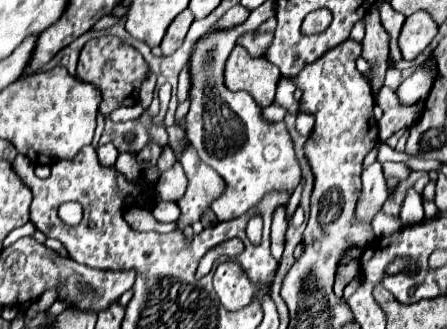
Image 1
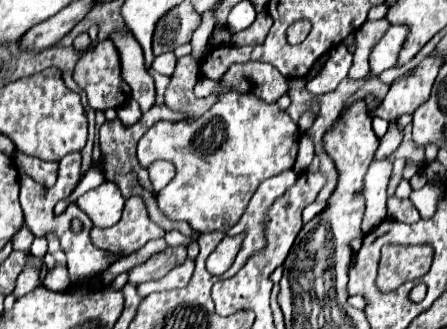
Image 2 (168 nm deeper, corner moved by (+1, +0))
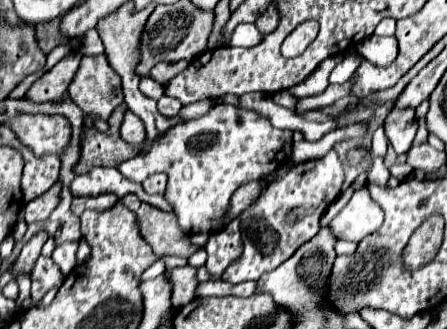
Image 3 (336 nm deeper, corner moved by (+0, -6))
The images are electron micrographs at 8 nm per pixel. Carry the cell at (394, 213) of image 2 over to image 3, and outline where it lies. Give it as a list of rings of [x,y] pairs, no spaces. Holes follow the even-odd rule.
[[[373,162],[373,170],[369,174],[369,180],[379,186],[385,186],[387,178],[389,178],[389,170],[383,166],[383,162]]]

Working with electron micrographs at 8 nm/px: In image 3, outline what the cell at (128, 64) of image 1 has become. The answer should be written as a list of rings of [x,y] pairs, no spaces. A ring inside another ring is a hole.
[[[81,56],[81,64],[67,90],[69,98],[89,116],[107,120],[123,102],[121,78],[109,66],[107,56]]]

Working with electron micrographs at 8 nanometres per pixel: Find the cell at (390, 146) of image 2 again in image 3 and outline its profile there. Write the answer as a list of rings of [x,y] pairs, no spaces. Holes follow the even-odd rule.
[[[393,108],[385,118],[385,134],[395,152],[405,154],[411,148],[413,138],[417,134],[415,108],[405,108],[405,110]]]

